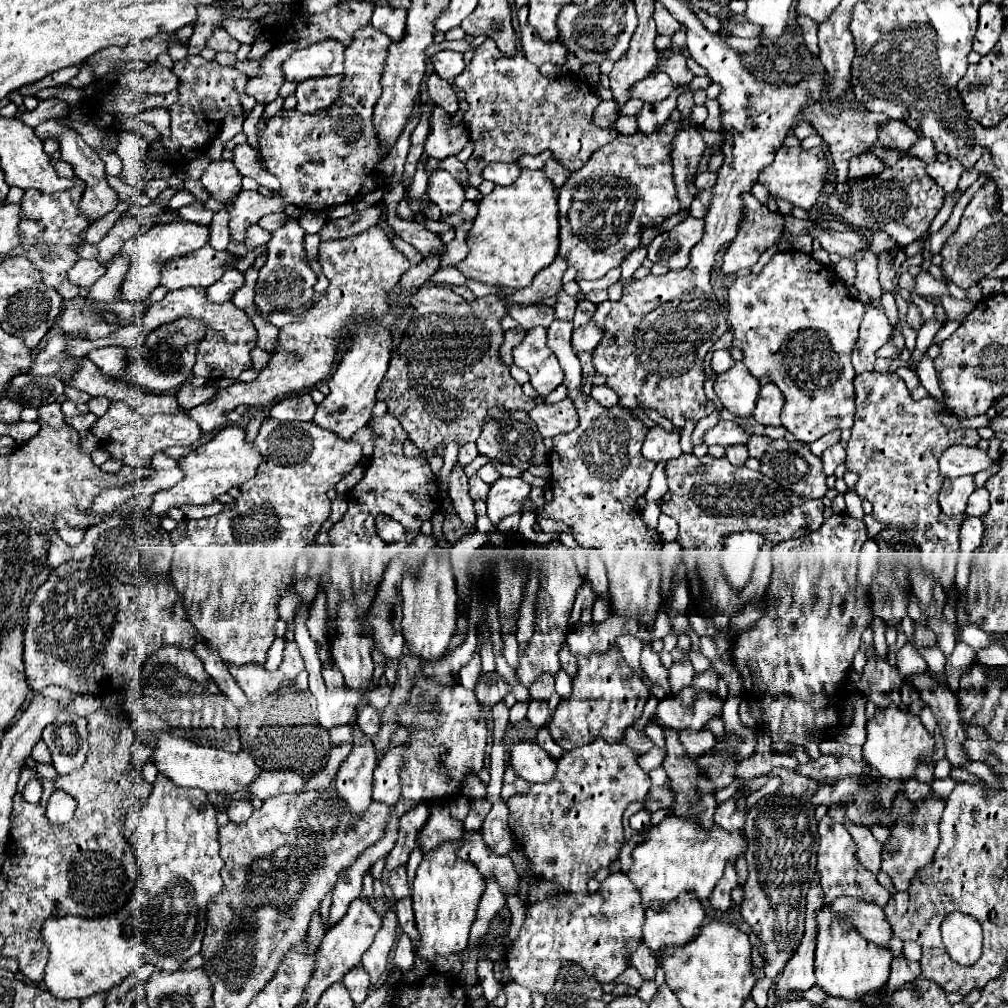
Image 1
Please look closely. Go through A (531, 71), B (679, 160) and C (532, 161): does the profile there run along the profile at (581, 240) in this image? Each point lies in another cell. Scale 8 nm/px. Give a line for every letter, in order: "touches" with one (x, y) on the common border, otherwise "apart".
A: touches (594, 152)
B: touches (672, 165)
C: apart

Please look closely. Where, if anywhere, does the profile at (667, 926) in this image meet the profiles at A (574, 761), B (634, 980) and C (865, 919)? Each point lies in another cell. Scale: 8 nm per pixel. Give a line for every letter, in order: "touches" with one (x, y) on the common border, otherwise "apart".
A: touches (644, 919)
B: apart
C: apart

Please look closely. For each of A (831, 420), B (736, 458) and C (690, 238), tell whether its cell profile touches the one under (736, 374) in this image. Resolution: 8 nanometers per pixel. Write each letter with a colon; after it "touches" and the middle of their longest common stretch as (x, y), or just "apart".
A: touches (749, 370)
B: apart
C: apart

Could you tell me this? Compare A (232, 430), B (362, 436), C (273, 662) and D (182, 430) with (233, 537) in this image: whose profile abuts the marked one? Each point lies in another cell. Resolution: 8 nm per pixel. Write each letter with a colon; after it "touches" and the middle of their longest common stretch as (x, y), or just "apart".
A: touches (257, 466)
B: touches (359, 445)
C: touches (267, 650)
D: apart

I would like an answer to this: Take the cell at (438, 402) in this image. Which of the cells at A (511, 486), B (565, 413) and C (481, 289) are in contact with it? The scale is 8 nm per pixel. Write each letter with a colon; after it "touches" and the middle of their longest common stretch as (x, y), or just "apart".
A: apart
B: touches (533, 406)
C: touches (491, 294)

